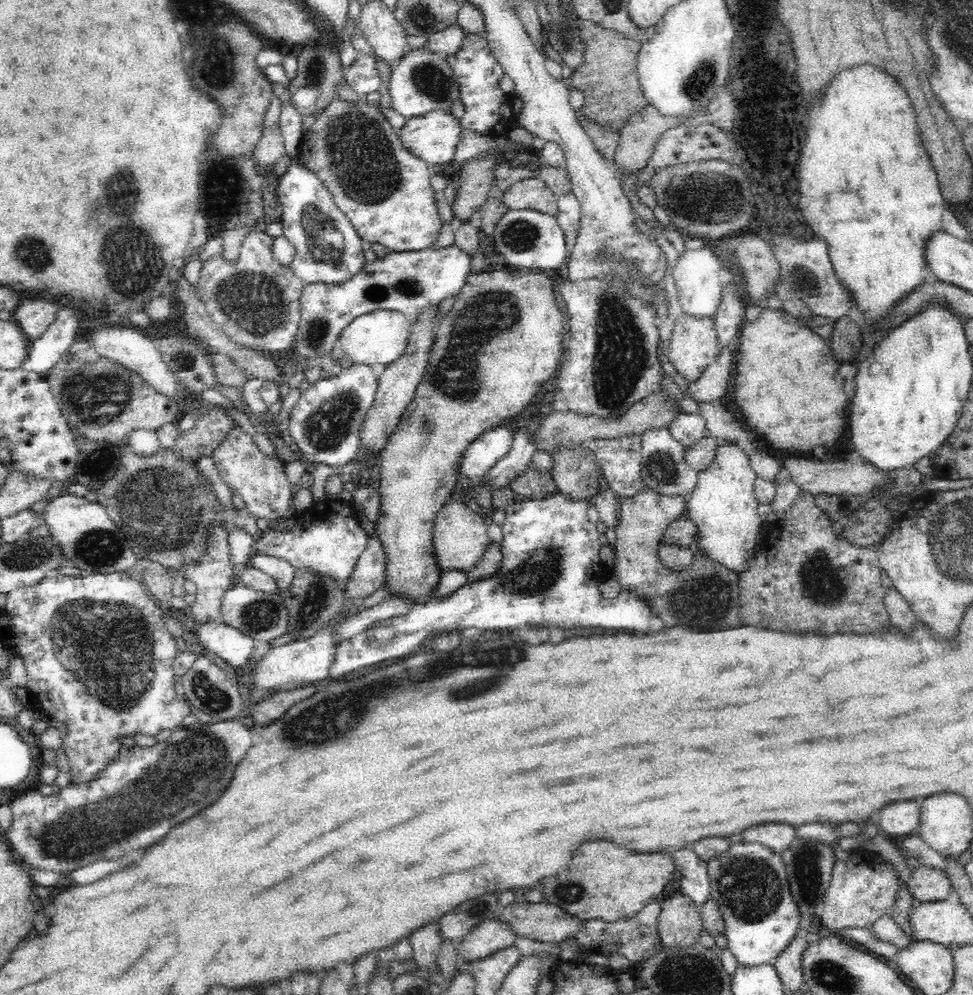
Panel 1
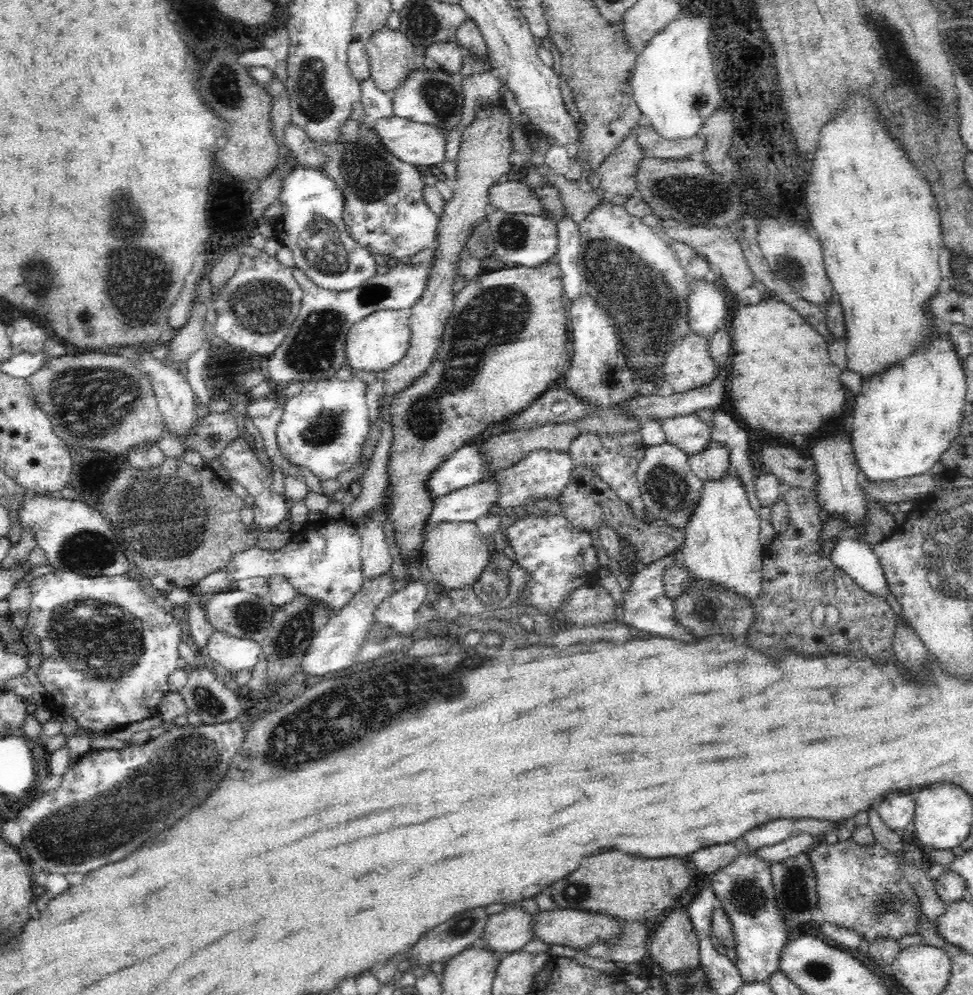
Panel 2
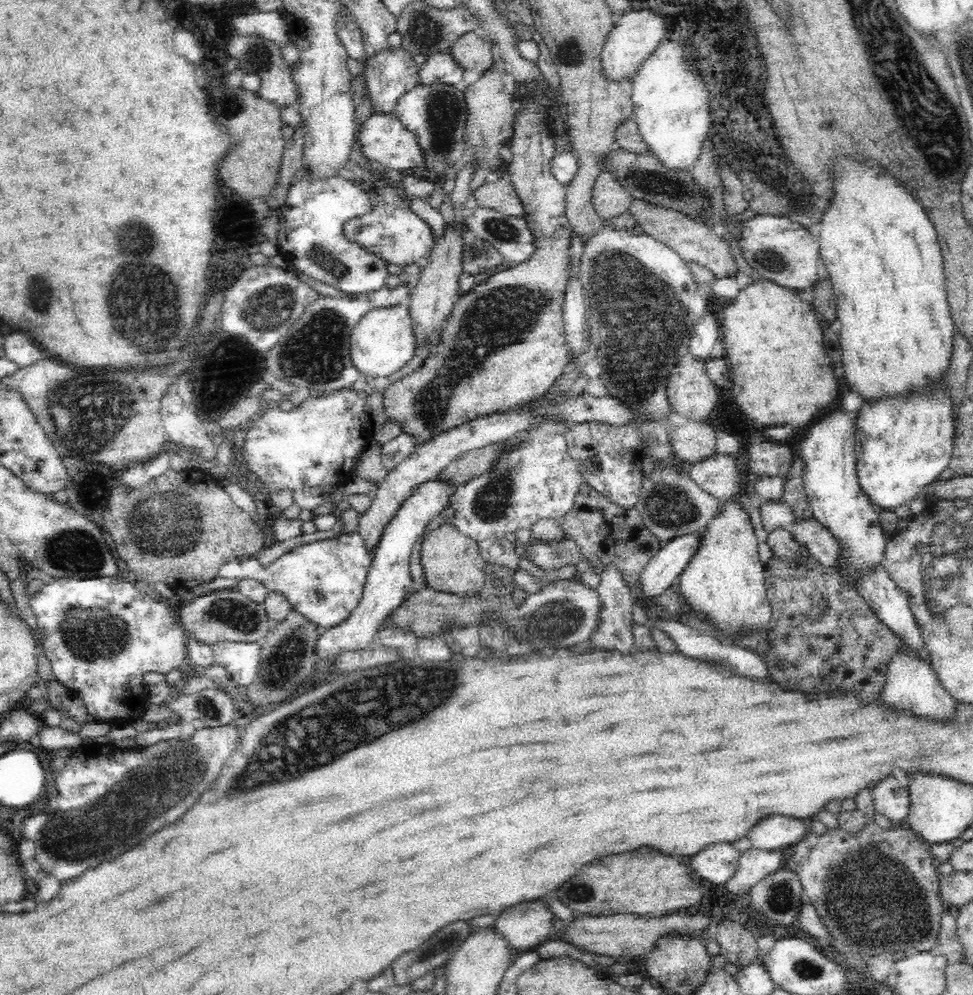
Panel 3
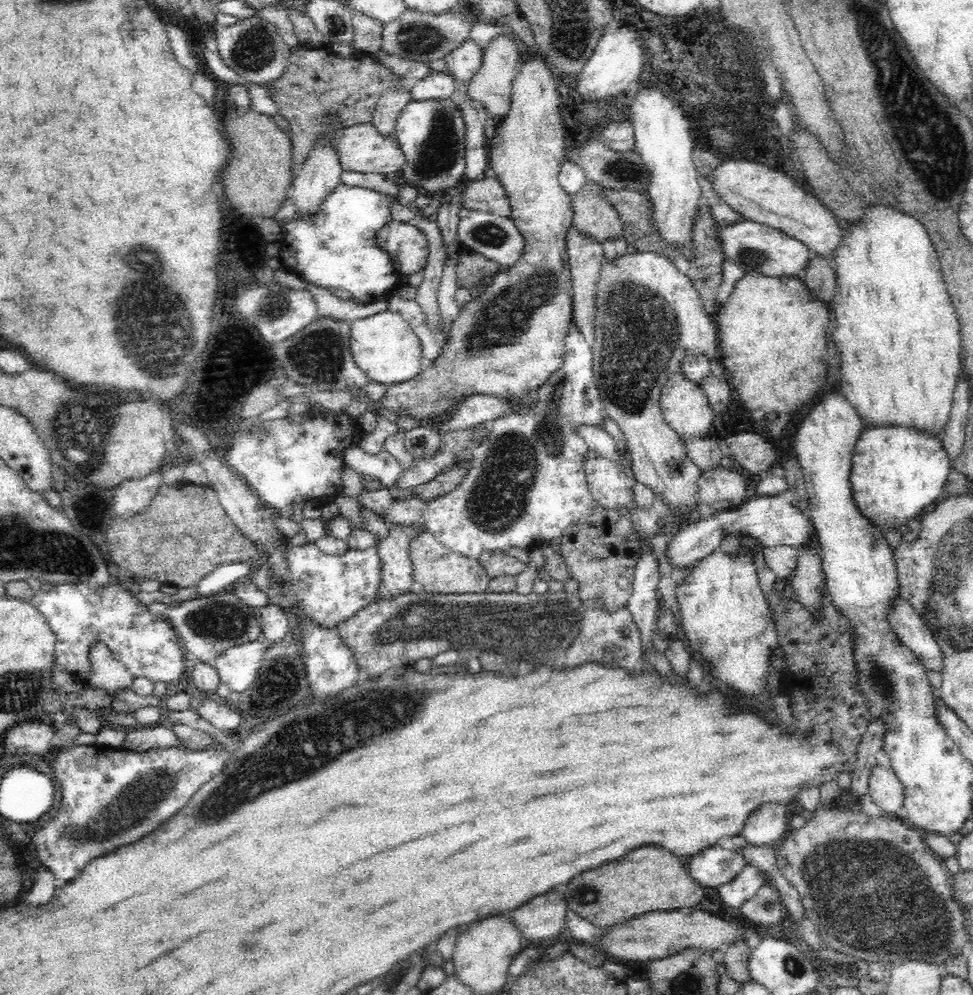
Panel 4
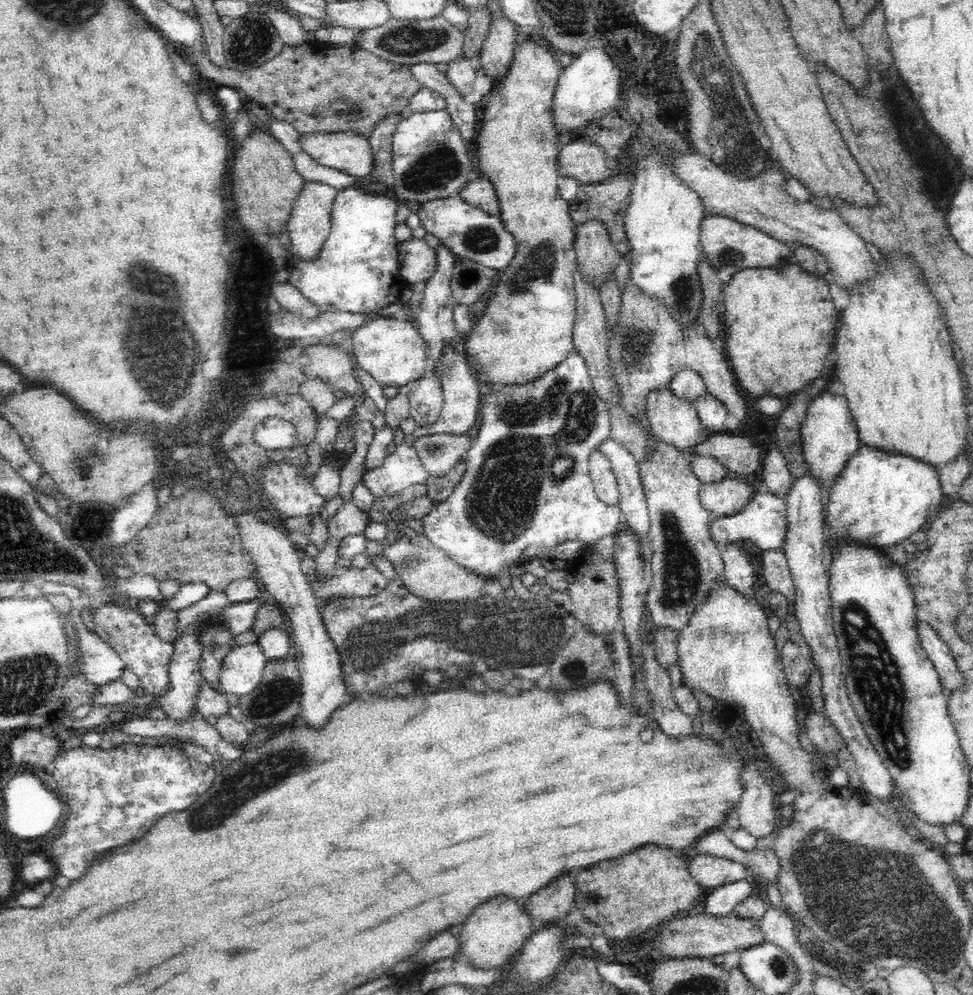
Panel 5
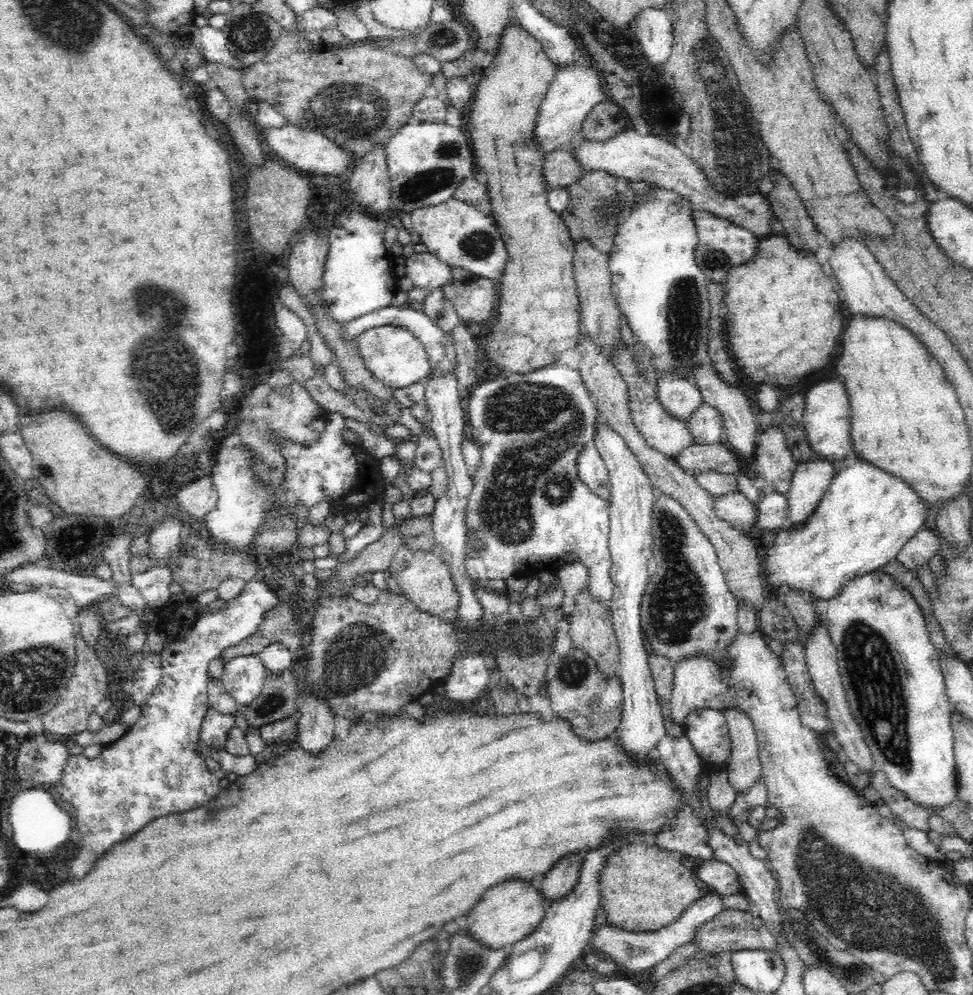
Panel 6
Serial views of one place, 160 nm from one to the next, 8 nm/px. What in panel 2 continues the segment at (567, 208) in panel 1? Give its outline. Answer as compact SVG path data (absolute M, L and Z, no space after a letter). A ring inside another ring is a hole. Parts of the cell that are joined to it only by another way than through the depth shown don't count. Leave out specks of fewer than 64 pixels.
M567 211L557 222L558 250L554 262L560 267L563 276L564 299L572 304L574 297L583 292L581 272L577 256L581 245L581 232L579 224L572 220Z

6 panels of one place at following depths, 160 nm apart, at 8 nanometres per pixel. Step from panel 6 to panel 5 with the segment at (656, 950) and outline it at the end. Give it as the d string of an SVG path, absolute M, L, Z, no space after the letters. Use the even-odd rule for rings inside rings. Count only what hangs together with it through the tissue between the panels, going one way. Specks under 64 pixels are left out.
M753 879L722 884L722 886L709 891L704 902L704 915L714 917L730 915L738 903L755 893Z

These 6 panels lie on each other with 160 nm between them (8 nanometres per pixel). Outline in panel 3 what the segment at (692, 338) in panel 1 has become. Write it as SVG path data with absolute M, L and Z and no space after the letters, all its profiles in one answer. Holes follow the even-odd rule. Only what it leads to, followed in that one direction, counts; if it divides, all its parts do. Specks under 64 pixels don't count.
M690 351L676 362L676 366L668 376L667 396L672 406L671 409L682 414L682 416L686 416L688 420L706 421L709 414L714 410L714 406L716 406L718 394L720 394L720 388L708 375L705 361L699 360Z

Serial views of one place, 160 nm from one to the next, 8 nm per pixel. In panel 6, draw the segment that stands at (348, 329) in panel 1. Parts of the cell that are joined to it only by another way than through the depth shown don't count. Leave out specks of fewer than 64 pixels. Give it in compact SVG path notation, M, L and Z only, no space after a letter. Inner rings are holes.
M378 326L360 334L356 340L364 367L383 385L393 389L423 382L432 370L425 346L402 326Z

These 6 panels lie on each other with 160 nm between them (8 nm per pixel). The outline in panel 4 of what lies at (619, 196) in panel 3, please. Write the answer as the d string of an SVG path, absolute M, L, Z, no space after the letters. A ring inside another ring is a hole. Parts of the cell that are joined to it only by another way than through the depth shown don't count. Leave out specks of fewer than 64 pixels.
M588 181L571 194L571 199L574 225L584 233L604 242L605 238L623 232L620 213L616 211L604 185Z

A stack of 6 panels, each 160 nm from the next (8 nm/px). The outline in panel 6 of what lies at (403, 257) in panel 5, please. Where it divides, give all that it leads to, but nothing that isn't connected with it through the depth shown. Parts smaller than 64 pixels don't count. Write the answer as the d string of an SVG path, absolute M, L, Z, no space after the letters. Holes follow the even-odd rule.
M415 252L405 259L405 276L408 276L413 282L414 287L425 288L431 290L441 287L451 279L451 266L438 259L431 252Z

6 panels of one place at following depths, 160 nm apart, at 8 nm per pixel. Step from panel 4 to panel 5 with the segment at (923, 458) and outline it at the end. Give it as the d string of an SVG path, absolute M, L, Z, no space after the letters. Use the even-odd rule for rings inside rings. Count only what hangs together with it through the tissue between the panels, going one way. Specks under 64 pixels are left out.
M861 444L848 460L846 468L836 478L834 488L825 499L824 537L829 550L838 539L854 539L867 545L887 550L887 546L900 543L920 528L924 528L929 518L944 502L938 467L924 459L904 451L884 451L872 445Z

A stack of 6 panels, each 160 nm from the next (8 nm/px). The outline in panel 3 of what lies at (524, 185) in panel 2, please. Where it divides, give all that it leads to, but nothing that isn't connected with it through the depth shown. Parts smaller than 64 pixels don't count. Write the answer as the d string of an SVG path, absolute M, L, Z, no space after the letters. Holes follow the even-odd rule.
M508 175L501 176L495 182L480 185L471 199L471 204L476 207L492 208L506 216L524 216L524 205Z

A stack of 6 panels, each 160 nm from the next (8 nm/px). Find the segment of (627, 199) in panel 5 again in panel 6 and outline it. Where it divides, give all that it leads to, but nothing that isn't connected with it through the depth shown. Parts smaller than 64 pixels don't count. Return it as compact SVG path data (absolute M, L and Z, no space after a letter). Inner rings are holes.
M588 170L580 180L567 187L572 195L572 206L566 207L566 212L562 216L564 216L564 222L571 232L572 239L575 243L586 239L591 240L597 249L609 253L614 248L614 238L616 238L618 225L629 215L624 211L619 215L604 211L600 214L599 212L600 208L624 198L622 190L618 190L618 177L604 170Z

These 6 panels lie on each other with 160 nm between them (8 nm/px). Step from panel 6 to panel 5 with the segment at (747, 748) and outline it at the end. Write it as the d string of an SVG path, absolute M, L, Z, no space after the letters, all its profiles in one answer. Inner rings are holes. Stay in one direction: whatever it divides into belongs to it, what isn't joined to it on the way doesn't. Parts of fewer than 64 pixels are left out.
M754 766L744 774L744 782L748 784L746 792L739 803L737 814L742 830L757 838L766 839L780 824L779 810L776 808L776 790L766 784Z

